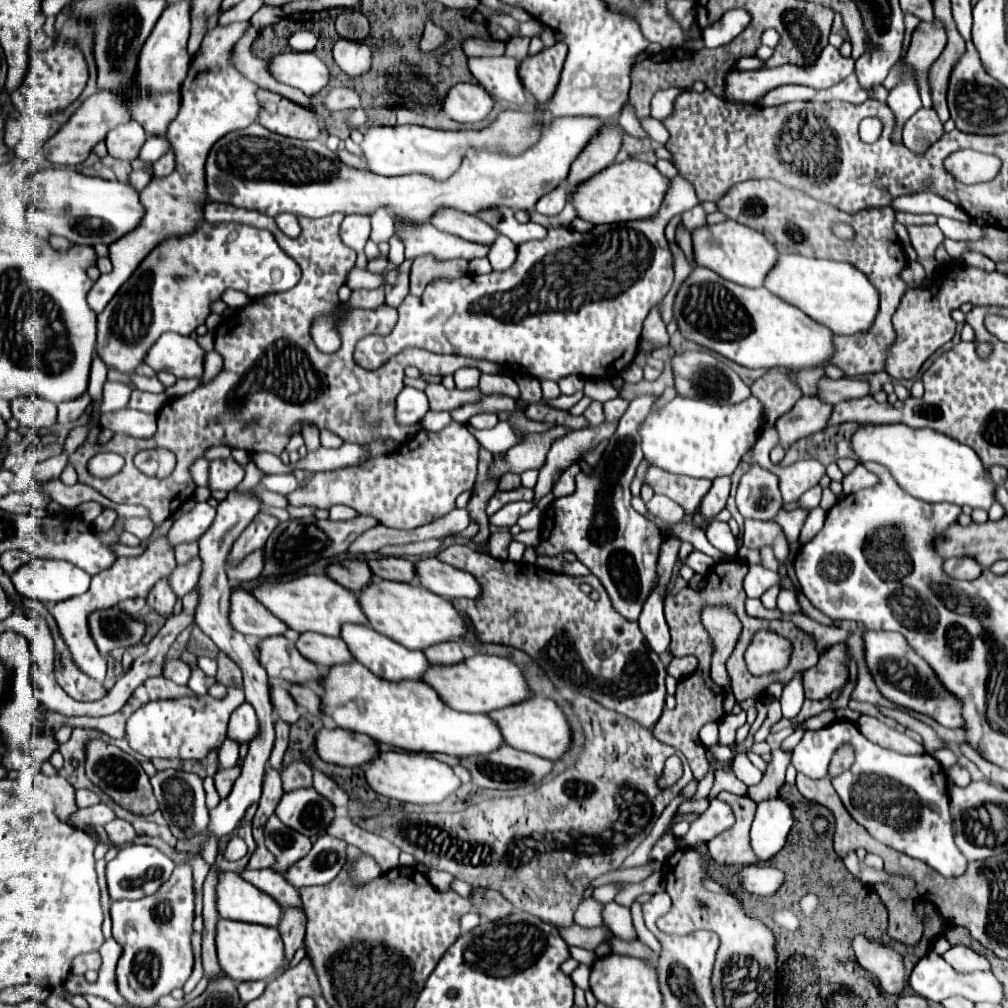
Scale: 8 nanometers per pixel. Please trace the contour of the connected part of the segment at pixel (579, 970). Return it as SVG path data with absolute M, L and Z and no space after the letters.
M579 964L573 972L571 972L571 980L575 986L583 988L583 990L589 990L589 972L591 968L587 964Z

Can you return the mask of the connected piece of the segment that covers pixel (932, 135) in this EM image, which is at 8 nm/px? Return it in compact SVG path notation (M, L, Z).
M919 108L903 126L903 144L913 152L925 152L943 136L943 124L933 108Z

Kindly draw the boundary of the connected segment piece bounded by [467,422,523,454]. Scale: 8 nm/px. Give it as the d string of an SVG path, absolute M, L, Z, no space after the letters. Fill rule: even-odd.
M499 422L495 428L491 428L491 430L475 430L473 426L469 426L467 424L467 428L469 428L469 432L477 438L477 442L481 444L481 446L485 446L489 452L493 452L493 454L501 454L501 452L505 452L505 450L509 450L511 446L515 446L515 444L519 444L523 438L517 438L515 434L513 434L513 430L511 430L511 426L507 426L507 422Z

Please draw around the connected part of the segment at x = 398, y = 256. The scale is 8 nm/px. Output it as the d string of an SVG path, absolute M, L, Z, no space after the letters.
M393 236L393 238L389 240L389 244L391 244L389 262L393 262L395 266L399 266L399 264L403 262L403 244L401 244L401 240L399 240L397 236Z

